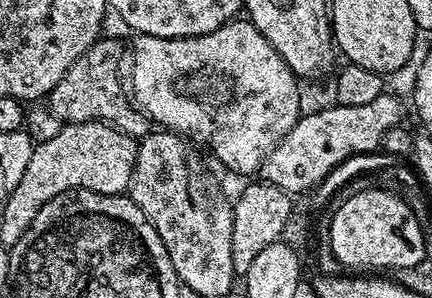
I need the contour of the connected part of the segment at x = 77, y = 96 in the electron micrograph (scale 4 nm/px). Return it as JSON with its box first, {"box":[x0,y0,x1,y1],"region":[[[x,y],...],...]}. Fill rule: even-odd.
{"box":[47,38,151,138],"region":[[[99,38],[75,61],[59,78],[59,82],[49,91],[47,103],[58,116],[58,121],[78,124],[88,120],[104,120],[112,128],[118,128],[123,134],[140,138],[151,130],[151,121],[140,108],[131,103],[123,87],[123,76],[117,73],[117,59],[121,48],[113,40]]]}

